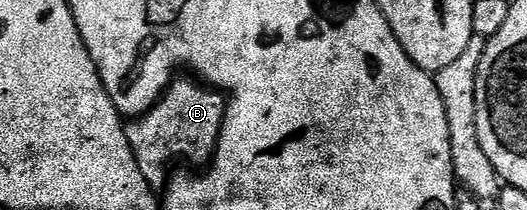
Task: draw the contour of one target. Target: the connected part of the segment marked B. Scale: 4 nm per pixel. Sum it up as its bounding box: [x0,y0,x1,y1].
[126,77,227,193]

